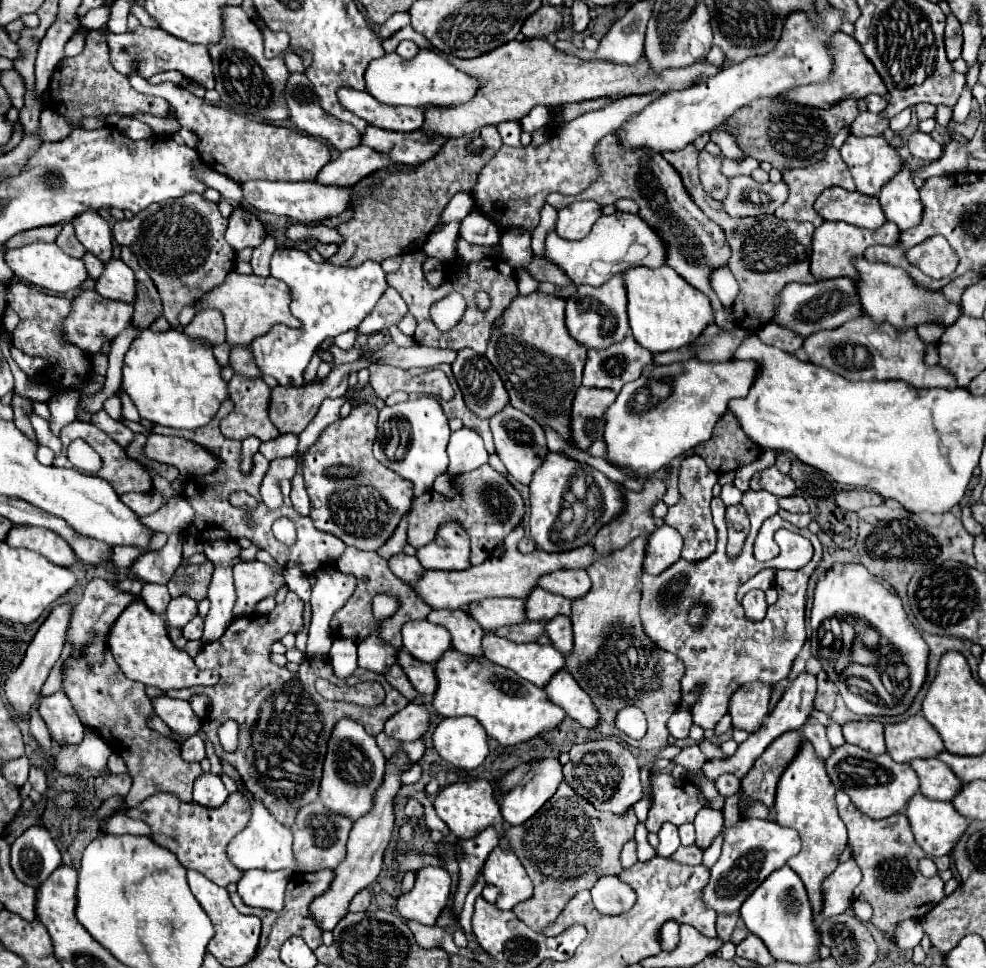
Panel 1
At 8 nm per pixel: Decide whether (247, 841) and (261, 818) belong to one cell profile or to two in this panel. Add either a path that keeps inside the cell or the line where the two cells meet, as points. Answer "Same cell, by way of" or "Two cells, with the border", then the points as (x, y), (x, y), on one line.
Same cell, by way of (261, 834)

